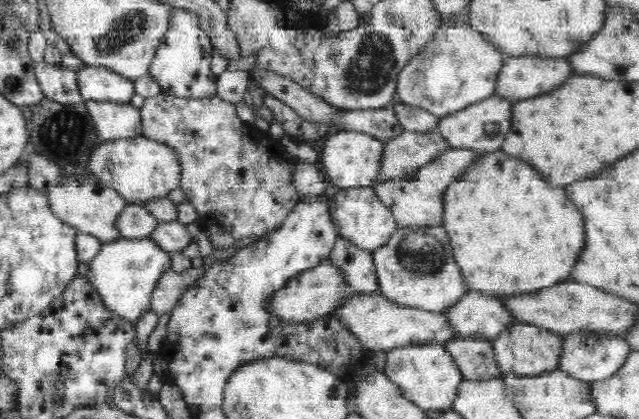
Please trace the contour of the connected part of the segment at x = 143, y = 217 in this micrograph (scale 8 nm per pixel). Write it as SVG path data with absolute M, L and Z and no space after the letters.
M129 204L118 219L122 237L127 239L148 237L160 223L146 204Z

